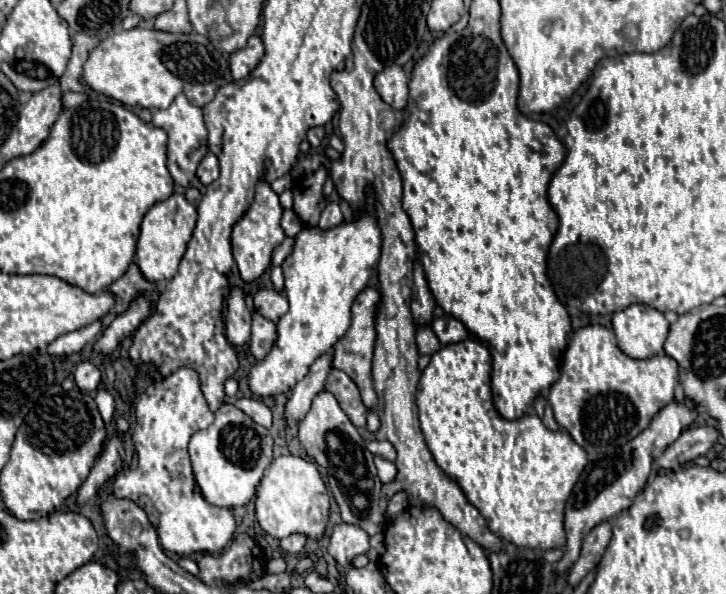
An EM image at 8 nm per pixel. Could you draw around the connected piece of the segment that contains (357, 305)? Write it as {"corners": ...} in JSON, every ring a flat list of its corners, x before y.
{"corners":[[365,288,351,306,351,326,349,330,337,340,333,346,333,368,343,370,359,388,361,400,367,410,377,408,377,394,373,390,373,374,371,374,371,360,373,360,373,346,375,346,375,304,379,304,379,290]]}

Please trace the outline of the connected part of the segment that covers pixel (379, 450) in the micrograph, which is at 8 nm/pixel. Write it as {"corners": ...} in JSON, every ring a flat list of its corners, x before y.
{"corners":[[373,440,373,442,369,442,369,446,367,448,371,448,371,452,373,454,379,454,381,458,385,458,385,460,395,460,395,456,397,456,397,452,395,452,395,446,391,444,391,442,387,442,387,440,383,440,383,442,377,442,377,440]]}

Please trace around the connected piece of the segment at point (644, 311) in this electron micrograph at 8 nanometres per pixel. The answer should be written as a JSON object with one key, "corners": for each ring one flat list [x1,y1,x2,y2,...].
{"corners":[[633,304,613,314,613,330,619,348,627,356,645,360,663,352,663,344,669,334,669,322,651,306]]}

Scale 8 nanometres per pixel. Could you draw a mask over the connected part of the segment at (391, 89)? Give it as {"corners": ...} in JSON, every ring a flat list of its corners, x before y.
{"corners":[[387,66,383,68,377,76,375,76,375,90,379,92,379,96,395,110,403,110,407,104,407,74,403,72,401,66]]}

